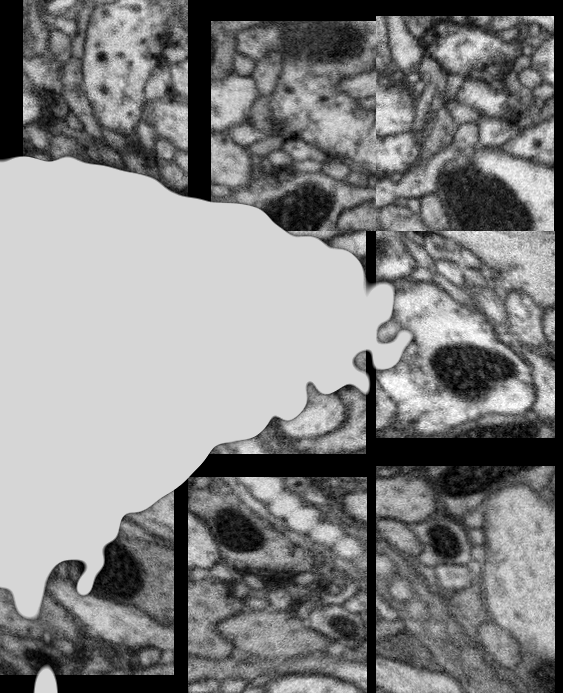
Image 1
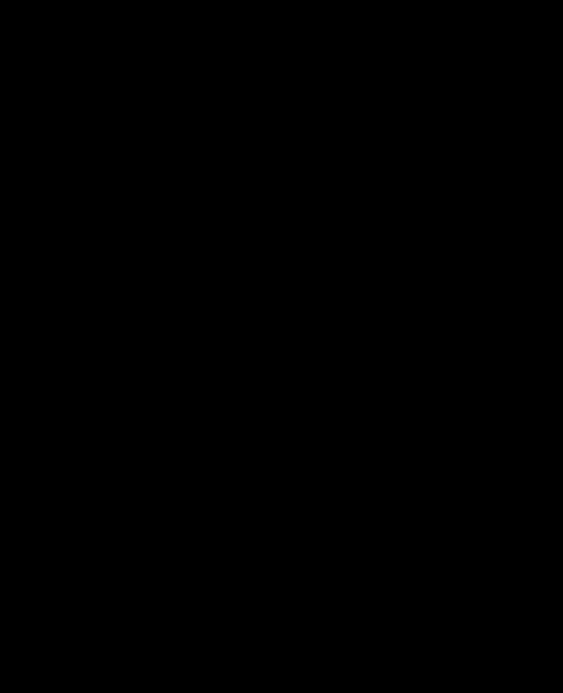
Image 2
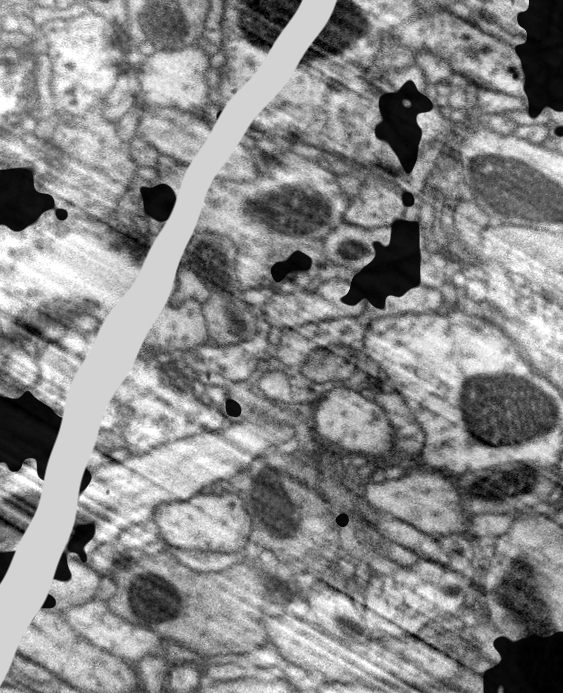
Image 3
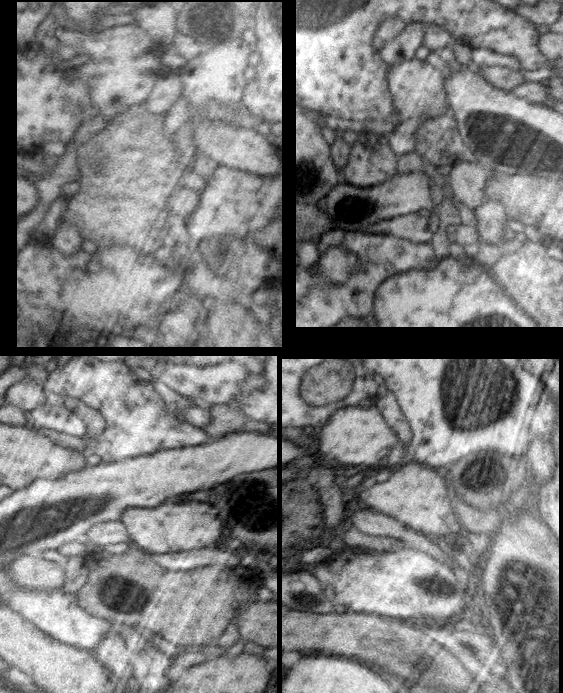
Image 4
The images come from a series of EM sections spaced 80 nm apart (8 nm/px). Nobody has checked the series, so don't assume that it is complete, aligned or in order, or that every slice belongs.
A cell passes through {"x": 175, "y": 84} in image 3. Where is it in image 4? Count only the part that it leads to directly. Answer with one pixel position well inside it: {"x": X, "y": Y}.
{"x": 220, "y": 74}

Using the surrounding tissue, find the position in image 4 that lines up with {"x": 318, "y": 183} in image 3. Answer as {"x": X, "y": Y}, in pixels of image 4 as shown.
{"x": 317, "y": 147}

